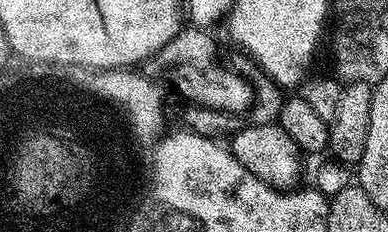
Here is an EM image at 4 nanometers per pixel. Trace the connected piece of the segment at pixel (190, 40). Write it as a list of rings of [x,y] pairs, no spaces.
[[[184,26],[161,49],[142,64],[142,74],[160,84],[168,83],[176,87],[185,98],[191,99],[192,104],[223,111],[236,117],[242,116],[253,103],[253,87],[246,83],[235,71],[226,71],[219,64],[219,59],[211,55],[215,51],[215,43],[210,39],[208,32],[202,27]]]

